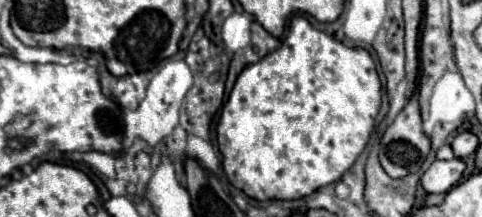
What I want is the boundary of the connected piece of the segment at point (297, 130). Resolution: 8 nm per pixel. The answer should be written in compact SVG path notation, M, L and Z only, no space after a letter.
M294 16L290 20L290 28L288 28L288 36L286 40L270 54L266 54L260 62L250 64L242 70L242 74L238 76L228 102L223 105L222 116L218 122L218 146L222 152L222 168L228 176L228 180L232 182L232 186L236 186L238 190L242 190L244 194L248 194L254 200L298 200L304 198L308 194L312 194L314 190L328 186L336 180L340 180L340 176L354 164L354 160L360 156L360 152L364 150L372 130L374 130L374 120L378 116L380 110L380 96L382 96L382 84L376 72L376 64L370 56L368 50L364 48L348 48L346 44L342 44L340 40L316 30L306 18L302 16Z

